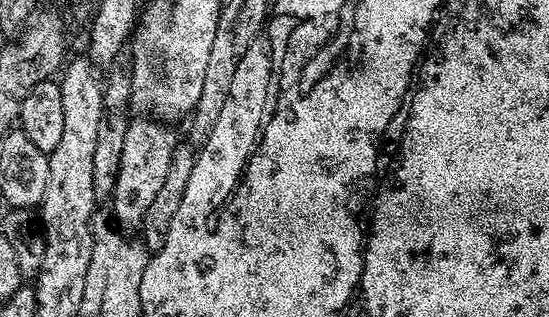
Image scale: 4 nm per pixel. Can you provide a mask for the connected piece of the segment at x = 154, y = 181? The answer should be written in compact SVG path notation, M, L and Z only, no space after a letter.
M153 117L141 118L145 119L134 118L127 129L123 157L119 161L119 177L111 196L112 218L116 226L125 233L136 232L144 224L147 209L151 209L151 201L155 201L159 188L167 177L167 169L171 169L173 150L179 142L179 136L169 128L168 122L158 121Z

